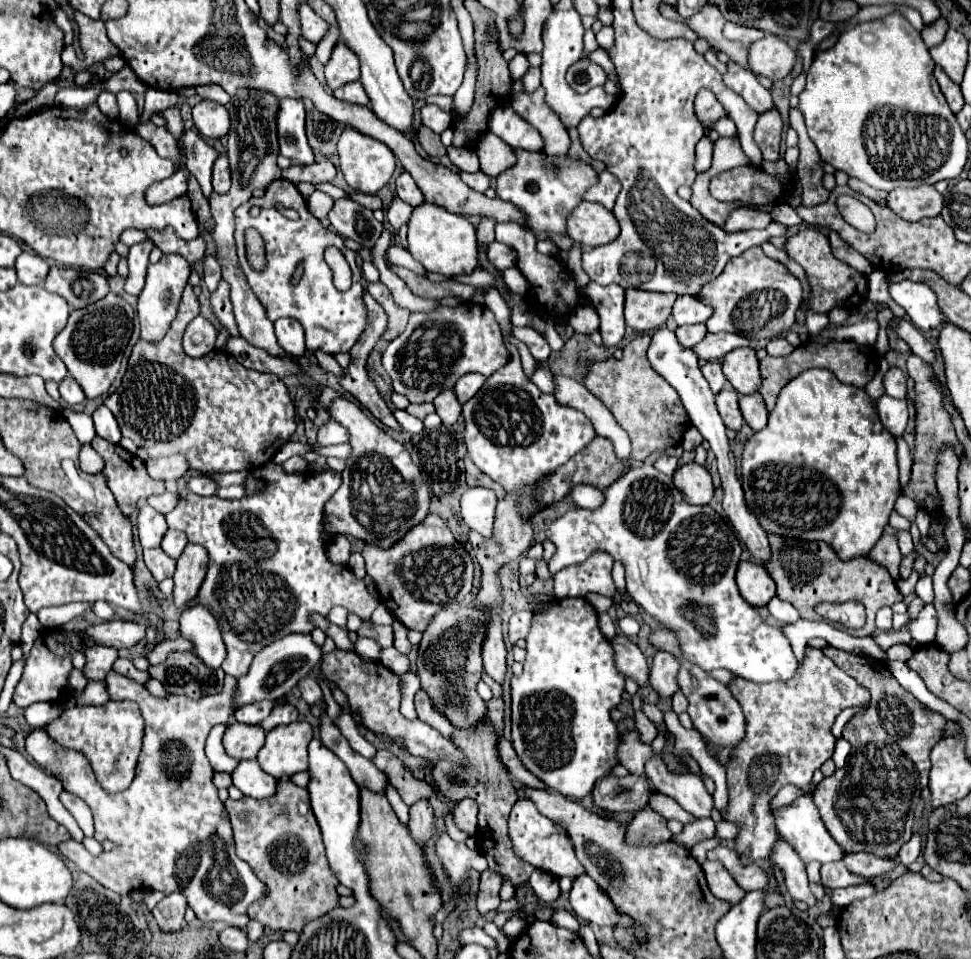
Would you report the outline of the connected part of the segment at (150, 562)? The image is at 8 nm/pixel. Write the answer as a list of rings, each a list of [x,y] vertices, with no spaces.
[[[161,548],[143,550],[143,558],[145,558],[145,564],[157,582],[171,578],[175,574],[175,560],[171,556],[167,556]]]

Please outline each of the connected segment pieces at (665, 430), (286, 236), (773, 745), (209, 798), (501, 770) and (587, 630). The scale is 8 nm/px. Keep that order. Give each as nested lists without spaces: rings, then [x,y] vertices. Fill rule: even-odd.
[[[647,334],[633,338],[629,344],[625,344],[625,354],[621,360],[607,358],[603,362],[595,362],[585,378],[585,386],[591,390],[591,394],[609,406],[609,412],[615,416],[621,428],[629,432],[633,442],[631,460],[645,460],[653,450],[665,450],[681,444],[685,430],[691,426],[679,394],[661,378],[661,374],[651,368],[647,360],[649,340],[651,336]]]
[[[275,180],[273,184],[267,186],[265,196],[261,198],[251,198],[245,202],[241,208],[235,212],[235,240],[237,240],[237,250],[239,250],[239,262],[241,268],[267,310],[267,316],[275,322],[277,318],[295,318],[303,330],[305,330],[305,342],[307,350],[323,350],[327,354],[337,354],[337,352],[349,352],[361,332],[365,330],[367,324],[367,308],[363,304],[363,278],[361,270],[355,262],[355,252],[349,250],[337,232],[323,228],[321,222],[307,210],[307,202],[297,190],[297,186],[289,180]],[[253,206],[259,206],[261,212],[257,218],[249,216],[249,210]],[[283,208],[291,208],[297,212],[297,218],[291,220],[281,214]],[[255,228],[261,232],[263,244],[265,244],[265,268],[255,270],[249,260],[247,260],[247,248],[245,248],[245,230]],[[281,232],[281,234],[275,234]],[[333,244],[339,250],[343,250],[351,270],[353,270],[353,286],[347,292],[339,292],[333,286],[333,272],[323,260],[323,250]]]
[[[807,648],[803,666],[787,682],[755,684],[743,678],[735,678],[729,684],[735,700],[741,704],[745,716],[745,736],[731,750],[727,762],[727,790],[729,802],[725,808],[725,820],[739,824],[733,850],[743,866],[757,860],[767,860],[783,884],[781,868],[771,862],[775,846],[775,818],[771,816],[771,800],[785,784],[793,784],[799,790],[811,792],[813,772],[831,758],[835,738],[829,732],[841,710],[851,706],[865,706],[870,693],[861,688],[849,674],[837,668],[819,648]]]
[[[109,672],[105,682],[111,700],[135,700],[145,718],[143,752],[137,762],[135,778],[127,790],[117,794],[109,794],[101,788],[83,752],[57,744],[45,730],[33,730],[25,740],[25,748],[41,768],[49,770],[63,782],[67,792],[81,798],[91,808],[95,820],[95,840],[113,840],[117,844],[115,850],[99,856],[85,858],[67,854],[65,858],[117,894],[129,894],[131,890],[143,888],[161,890],[165,894],[179,892],[187,898],[187,904],[199,920],[221,920],[245,930],[249,922],[247,908],[253,900],[265,896],[265,886],[261,886],[253,876],[253,870],[235,856],[229,816],[217,796],[217,788],[213,788],[213,768],[205,756],[207,734],[215,724],[227,724],[233,714],[233,710],[229,710],[229,700],[233,700],[233,680],[235,678],[229,676],[223,692],[203,696],[199,700],[175,694],[155,698],[135,680]],[[171,740],[173,744],[179,744],[173,746],[173,752],[187,754],[191,760],[181,758],[179,762],[167,762],[166,757],[173,755],[165,751],[165,742]],[[109,800],[113,800],[115,808],[111,808]]]
[[[487,674],[483,676],[483,680],[489,684],[489,688],[493,690],[493,698],[487,702],[487,714],[485,718],[477,724],[475,730],[455,730],[451,736],[451,742],[455,746],[461,748],[461,752],[465,754],[465,764],[461,762],[445,762],[445,760],[435,760],[433,762],[433,782],[437,786],[437,790],[441,794],[445,794],[449,800],[453,800],[453,796],[469,796],[475,798],[479,804],[479,830],[475,836],[483,856],[489,862],[489,870],[493,870],[495,874],[501,876],[501,880],[509,880],[515,888],[521,886],[525,880],[529,880],[531,872],[535,870],[531,864],[525,864],[523,860],[517,860],[517,856],[513,856],[513,848],[509,844],[509,836],[507,836],[507,818],[509,812],[513,808],[513,804],[517,802],[517,790],[511,782],[511,776],[507,772],[507,768],[503,766],[499,752],[497,752],[497,742],[503,736],[503,698],[501,698],[501,686],[497,682],[493,682],[493,678],[489,678]],[[449,776],[457,776],[459,780],[465,780],[465,786],[455,786]]]
[[[553,598],[547,606],[539,608],[533,612],[533,620],[531,620],[531,630],[527,634],[527,658],[523,662],[523,674],[521,676],[513,676],[511,678],[511,728],[513,728],[513,748],[519,754],[521,762],[527,766],[529,772],[533,772],[537,778],[541,778],[551,790],[561,792],[567,798],[585,798],[595,782],[603,776],[607,776],[613,766],[619,764],[617,760],[617,746],[619,746],[619,730],[617,724],[611,718],[611,710],[617,708],[617,704],[621,702],[621,694],[625,690],[625,676],[615,668],[615,660],[613,660],[613,646],[611,642],[601,634],[599,630],[599,622],[597,622],[597,612],[595,608],[585,600],[585,598],[563,598],[557,600]]]

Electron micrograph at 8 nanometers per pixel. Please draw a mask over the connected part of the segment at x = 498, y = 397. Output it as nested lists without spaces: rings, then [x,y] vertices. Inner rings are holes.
[[[513,356],[503,368],[491,374],[483,388],[465,402],[463,418],[469,458],[481,472],[499,482],[507,494],[517,496],[521,516],[533,516],[543,510],[537,500],[537,484],[577,452],[585,450],[595,438],[595,430],[583,412],[559,404],[551,394],[543,394],[523,374],[519,356]]]

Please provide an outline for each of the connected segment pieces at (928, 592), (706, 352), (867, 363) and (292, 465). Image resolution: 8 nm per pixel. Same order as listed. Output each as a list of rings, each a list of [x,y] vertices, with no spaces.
[[[921,574],[919,582],[917,582],[917,588],[915,588],[915,594],[919,598],[923,598],[925,602],[933,602],[933,584],[931,584],[931,578]]]
[[[719,332],[719,334],[707,334],[693,350],[699,354],[701,360],[719,360],[731,350],[743,346],[751,346],[751,342],[739,334]]]
[[[803,342],[801,346],[797,346],[789,356],[783,358],[773,358],[767,356],[761,360],[761,376],[763,376],[763,384],[759,388],[767,410],[771,412],[775,406],[775,400],[781,392],[781,388],[793,380],[797,374],[809,370],[809,368],[827,368],[831,370],[843,384],[855,386],[855,388],[865,388],[865,384],[875,376],[877,372],[877,364],[879,362],[879,352],[875,348],[869,346],[857,346],[853,342],[829,342],[829,344],[817,344],[817,342]]]
[[[291,456],[291,458],[285,460],[281,466],[283,466],[285,472],[289,472],[289,474],[297,474],[297,472],[307,472],[307,466],[309,466],[309,464],[307,464],[305,460],[301,460],[299,456]]]

